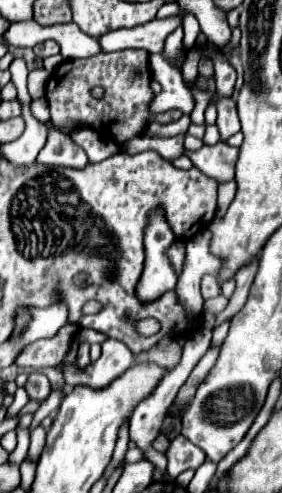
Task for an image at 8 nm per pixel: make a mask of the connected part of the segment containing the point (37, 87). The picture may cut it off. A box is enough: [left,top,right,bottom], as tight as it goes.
[28,70,50,100]

